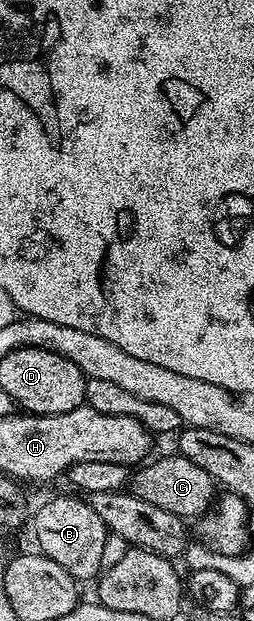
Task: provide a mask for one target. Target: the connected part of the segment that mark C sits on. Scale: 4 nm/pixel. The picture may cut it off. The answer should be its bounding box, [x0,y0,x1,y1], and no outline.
[128,451,216,519]

